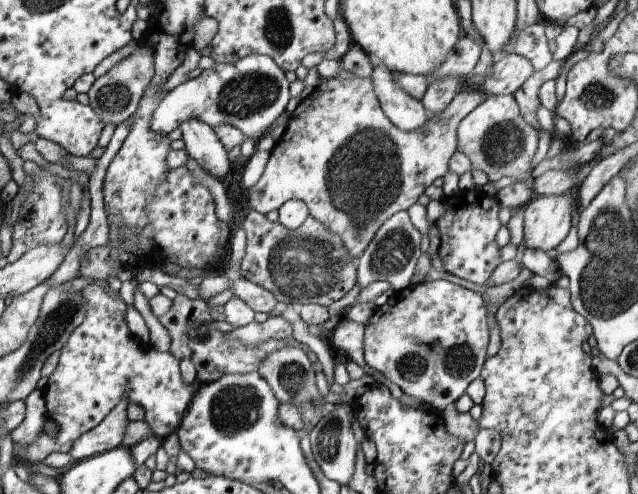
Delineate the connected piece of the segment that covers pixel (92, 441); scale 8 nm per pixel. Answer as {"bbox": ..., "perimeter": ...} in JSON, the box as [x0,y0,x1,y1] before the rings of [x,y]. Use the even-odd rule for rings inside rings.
{"bbox":[68,396,130,461],"perimeter":[[[124,396],[122,402],[110,412],[109,416],[106,416],[105,420],[102,420],[102,423],[80,436],[68,451],[70,458],[80,461],[120,446],[126,430],[126,422],[129,420],[126,416],[129,402],[130,398]]]}

